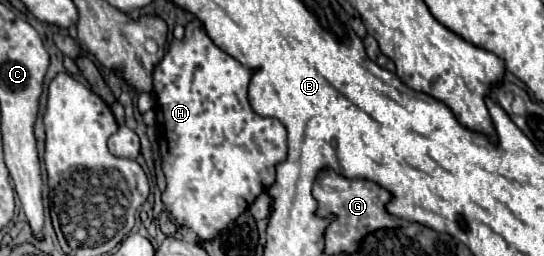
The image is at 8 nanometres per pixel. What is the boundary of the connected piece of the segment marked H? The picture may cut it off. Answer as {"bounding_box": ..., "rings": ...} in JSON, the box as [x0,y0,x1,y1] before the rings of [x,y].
{"bounding_box":[154,20,286,240],"rings":[[[192,20],[186,26],[184,40],[172,40],[162,62],[154,70],[156,92],[156,128],[160,142],[162,170],[166,176],[166,192],[162,202],[172,220],[190,228],[202,240],[212,240],[232,220],[236,220],[244,206],[250,206],[276,178],[276,164],[286,158],[286,128],[274,118],[258,116],[246,96],[248,68],[230,54],[220,52],[206,36],[200,22]]]}

